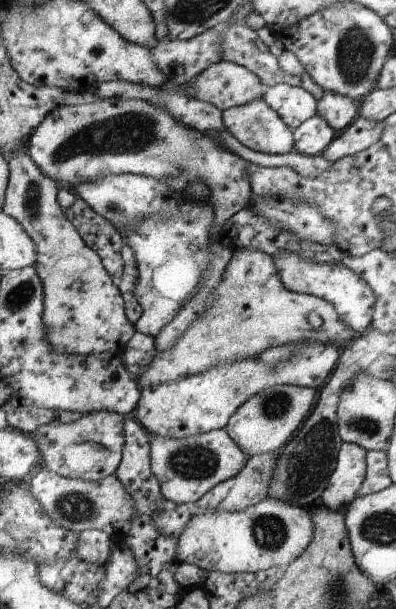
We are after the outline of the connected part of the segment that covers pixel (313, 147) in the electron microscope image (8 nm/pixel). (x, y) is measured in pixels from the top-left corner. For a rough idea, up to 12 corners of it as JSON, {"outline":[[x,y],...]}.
{"outline":[[318,113],[294,130],[296,150],[321,156],[337,135]]}

